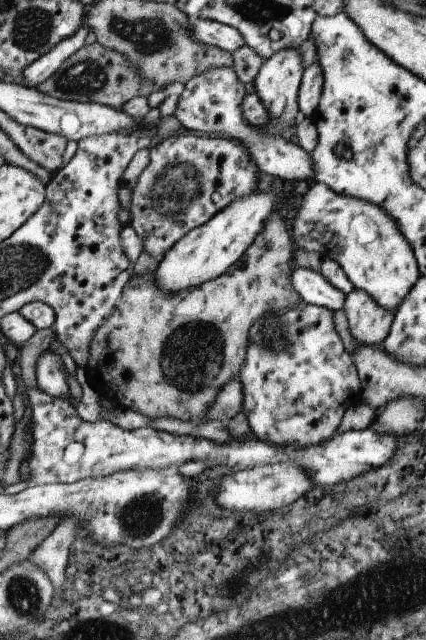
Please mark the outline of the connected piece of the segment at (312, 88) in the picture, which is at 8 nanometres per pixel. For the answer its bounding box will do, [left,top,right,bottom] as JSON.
[298,62,323,117]

